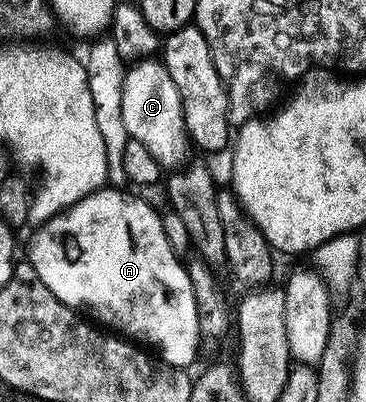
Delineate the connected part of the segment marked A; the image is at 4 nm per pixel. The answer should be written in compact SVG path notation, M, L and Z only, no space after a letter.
M126 189L96 190L68 210L53 215L34 231L29 261L37 276L41 276L41 284L45 284L57 300L72 310L88 310L96 323L104 322L99 324L108 331L150 348L168 366L191 368L195 353L201 347L193 284L187 275L186 265L176 256L173 248L169 248L169 240L165 240L160 211L154 210L145 199L134 193L127 193Z

